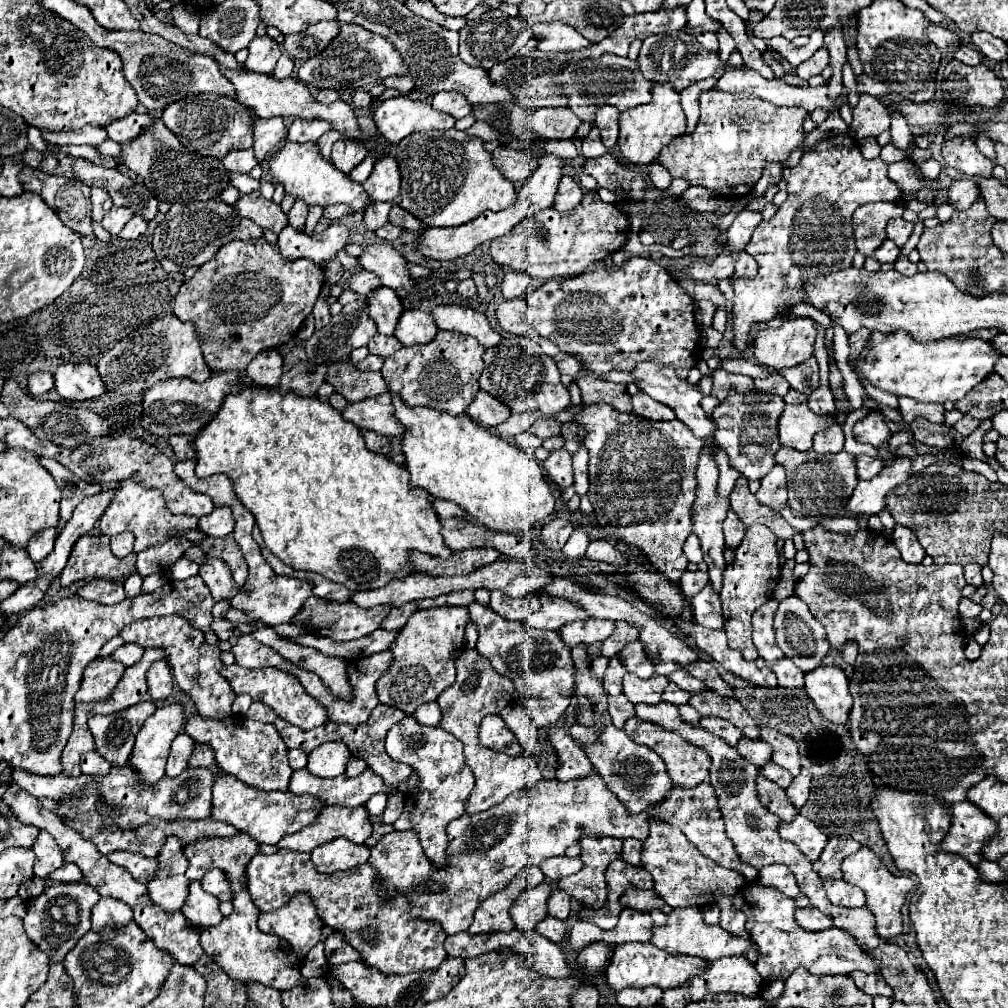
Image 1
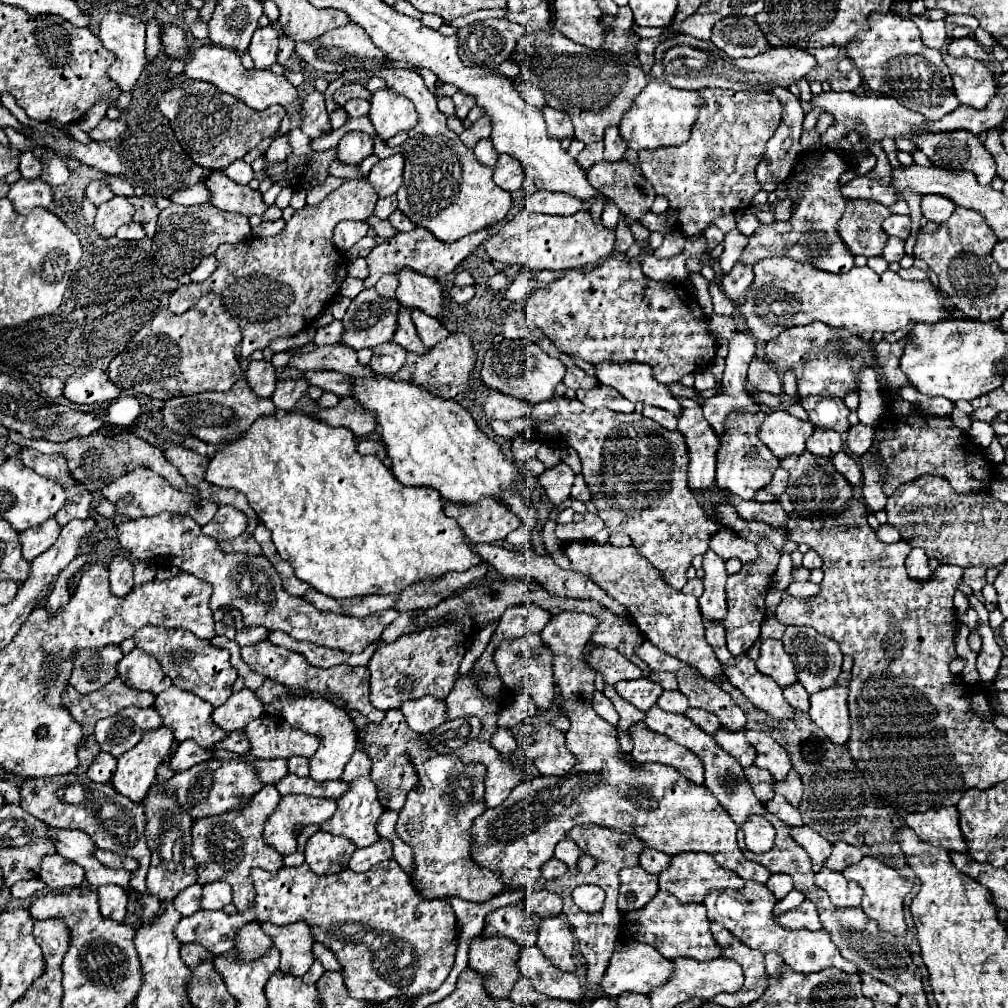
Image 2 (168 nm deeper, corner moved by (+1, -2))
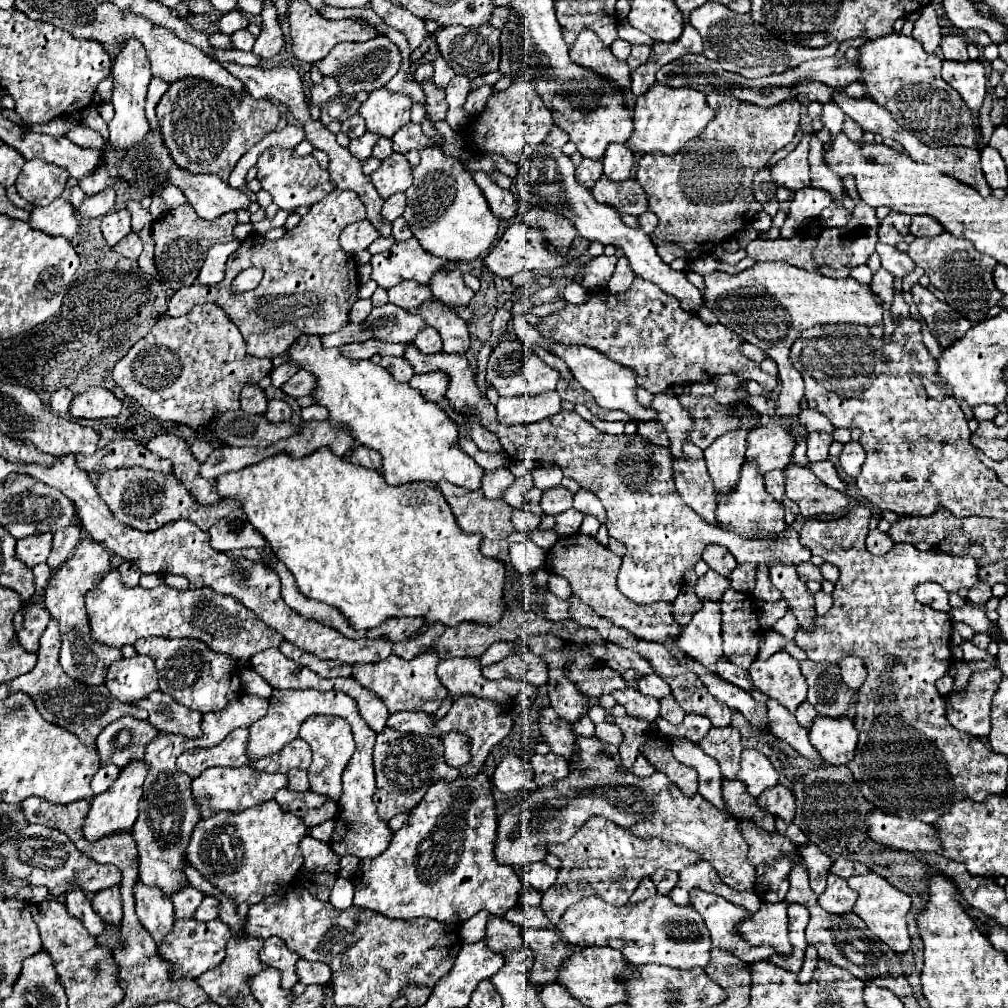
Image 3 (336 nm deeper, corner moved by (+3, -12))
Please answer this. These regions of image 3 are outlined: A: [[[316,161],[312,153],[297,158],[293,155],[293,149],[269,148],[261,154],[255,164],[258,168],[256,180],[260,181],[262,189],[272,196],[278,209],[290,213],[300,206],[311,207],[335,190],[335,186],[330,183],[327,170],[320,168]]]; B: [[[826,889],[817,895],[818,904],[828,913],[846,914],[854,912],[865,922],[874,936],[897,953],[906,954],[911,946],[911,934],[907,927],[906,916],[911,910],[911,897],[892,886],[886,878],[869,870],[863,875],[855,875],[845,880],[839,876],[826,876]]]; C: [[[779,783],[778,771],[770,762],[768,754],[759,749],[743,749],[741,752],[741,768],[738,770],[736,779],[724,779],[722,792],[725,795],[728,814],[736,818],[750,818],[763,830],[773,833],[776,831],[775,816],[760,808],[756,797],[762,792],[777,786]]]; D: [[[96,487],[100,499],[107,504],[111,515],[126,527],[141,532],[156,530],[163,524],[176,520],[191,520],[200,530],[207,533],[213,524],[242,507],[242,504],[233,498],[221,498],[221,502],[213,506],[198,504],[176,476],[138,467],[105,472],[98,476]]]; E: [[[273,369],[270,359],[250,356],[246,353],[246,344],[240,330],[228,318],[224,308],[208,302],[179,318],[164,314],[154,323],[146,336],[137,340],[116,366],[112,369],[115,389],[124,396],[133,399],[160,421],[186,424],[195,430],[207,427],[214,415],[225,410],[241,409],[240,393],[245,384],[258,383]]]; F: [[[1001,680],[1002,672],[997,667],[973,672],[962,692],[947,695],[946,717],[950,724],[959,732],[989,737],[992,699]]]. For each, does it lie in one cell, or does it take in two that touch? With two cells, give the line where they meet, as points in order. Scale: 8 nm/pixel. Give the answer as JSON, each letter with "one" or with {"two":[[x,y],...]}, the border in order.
{"A":"one","B":{"two":[[847,880],[846,882],[857,893],[853,911]]},"C":{"two":[[736,779],[739,779],[755,797]]},"D":"one","E":"one","F":"one"}

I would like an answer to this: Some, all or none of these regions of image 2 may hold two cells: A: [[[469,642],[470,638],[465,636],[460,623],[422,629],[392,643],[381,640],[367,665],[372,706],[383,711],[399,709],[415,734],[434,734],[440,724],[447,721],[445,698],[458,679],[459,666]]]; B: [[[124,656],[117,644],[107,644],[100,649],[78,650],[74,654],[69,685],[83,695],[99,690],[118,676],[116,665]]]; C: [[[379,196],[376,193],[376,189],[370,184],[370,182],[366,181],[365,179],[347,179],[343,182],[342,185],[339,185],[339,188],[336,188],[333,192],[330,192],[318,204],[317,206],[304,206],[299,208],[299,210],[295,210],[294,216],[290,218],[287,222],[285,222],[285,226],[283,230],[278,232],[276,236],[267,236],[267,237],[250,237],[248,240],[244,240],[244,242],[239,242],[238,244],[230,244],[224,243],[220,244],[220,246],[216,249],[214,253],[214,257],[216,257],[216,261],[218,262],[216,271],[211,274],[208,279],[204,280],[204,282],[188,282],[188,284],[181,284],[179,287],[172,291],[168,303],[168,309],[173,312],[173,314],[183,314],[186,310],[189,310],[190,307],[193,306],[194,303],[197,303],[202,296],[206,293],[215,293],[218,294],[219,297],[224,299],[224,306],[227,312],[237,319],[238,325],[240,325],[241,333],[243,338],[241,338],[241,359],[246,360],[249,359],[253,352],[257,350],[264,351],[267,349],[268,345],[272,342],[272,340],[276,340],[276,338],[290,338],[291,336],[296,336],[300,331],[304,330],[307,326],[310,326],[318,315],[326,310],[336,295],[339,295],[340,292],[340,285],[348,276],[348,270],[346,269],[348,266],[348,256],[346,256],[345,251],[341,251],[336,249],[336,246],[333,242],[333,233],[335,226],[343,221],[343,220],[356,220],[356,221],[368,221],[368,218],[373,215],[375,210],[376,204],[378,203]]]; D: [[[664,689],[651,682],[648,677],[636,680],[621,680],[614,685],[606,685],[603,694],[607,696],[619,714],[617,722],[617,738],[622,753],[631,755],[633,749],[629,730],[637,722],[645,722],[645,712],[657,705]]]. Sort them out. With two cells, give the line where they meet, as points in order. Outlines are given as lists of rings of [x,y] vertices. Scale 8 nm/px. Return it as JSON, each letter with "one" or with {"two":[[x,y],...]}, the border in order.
{"A":{"two":[[444,700],[429,694],[423,695],[415,699],[405,700],[399,708]]},"B":"one","C":"one","D":{"two":[[613,685],[622,697],[644,712]]}}

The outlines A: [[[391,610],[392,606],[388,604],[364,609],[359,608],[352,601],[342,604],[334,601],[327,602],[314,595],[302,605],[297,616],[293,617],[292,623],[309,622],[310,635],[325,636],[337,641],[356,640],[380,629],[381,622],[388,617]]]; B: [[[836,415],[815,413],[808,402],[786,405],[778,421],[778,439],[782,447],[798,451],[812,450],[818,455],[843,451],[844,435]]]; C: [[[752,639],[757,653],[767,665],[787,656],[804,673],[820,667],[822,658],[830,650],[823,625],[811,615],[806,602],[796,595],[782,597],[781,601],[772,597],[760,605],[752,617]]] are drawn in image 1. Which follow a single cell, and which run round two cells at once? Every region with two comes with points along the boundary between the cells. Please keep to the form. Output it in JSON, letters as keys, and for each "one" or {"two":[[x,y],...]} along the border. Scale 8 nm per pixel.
{"A":"one","B":{"two":[[836,423],[834,422],[827,427],[823,427],[812,438],[812,449]]},"C":{"two":[[779,601],[774,612],[773,628],[778,648],[784,655]]}}

